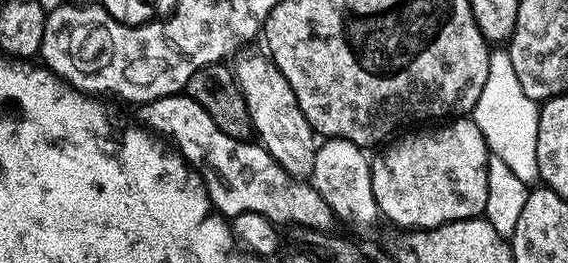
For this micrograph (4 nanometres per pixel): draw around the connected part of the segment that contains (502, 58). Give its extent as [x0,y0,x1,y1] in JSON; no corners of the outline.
[470,50,540,185]

